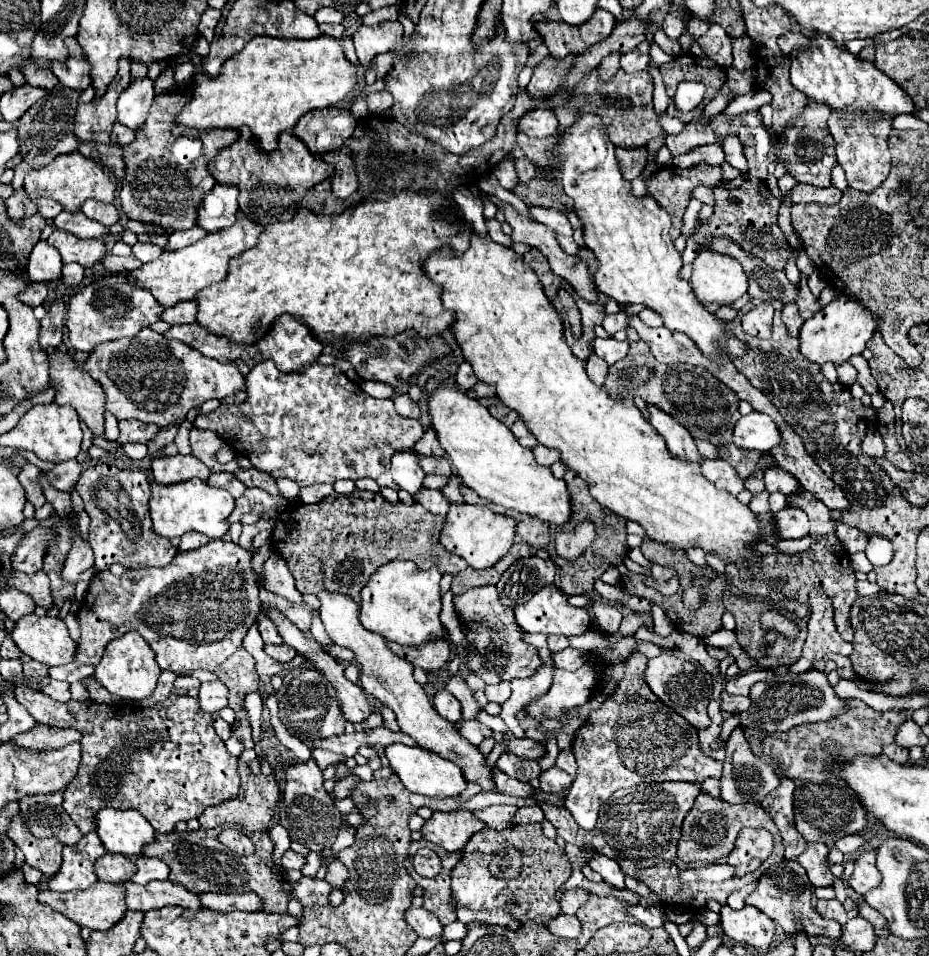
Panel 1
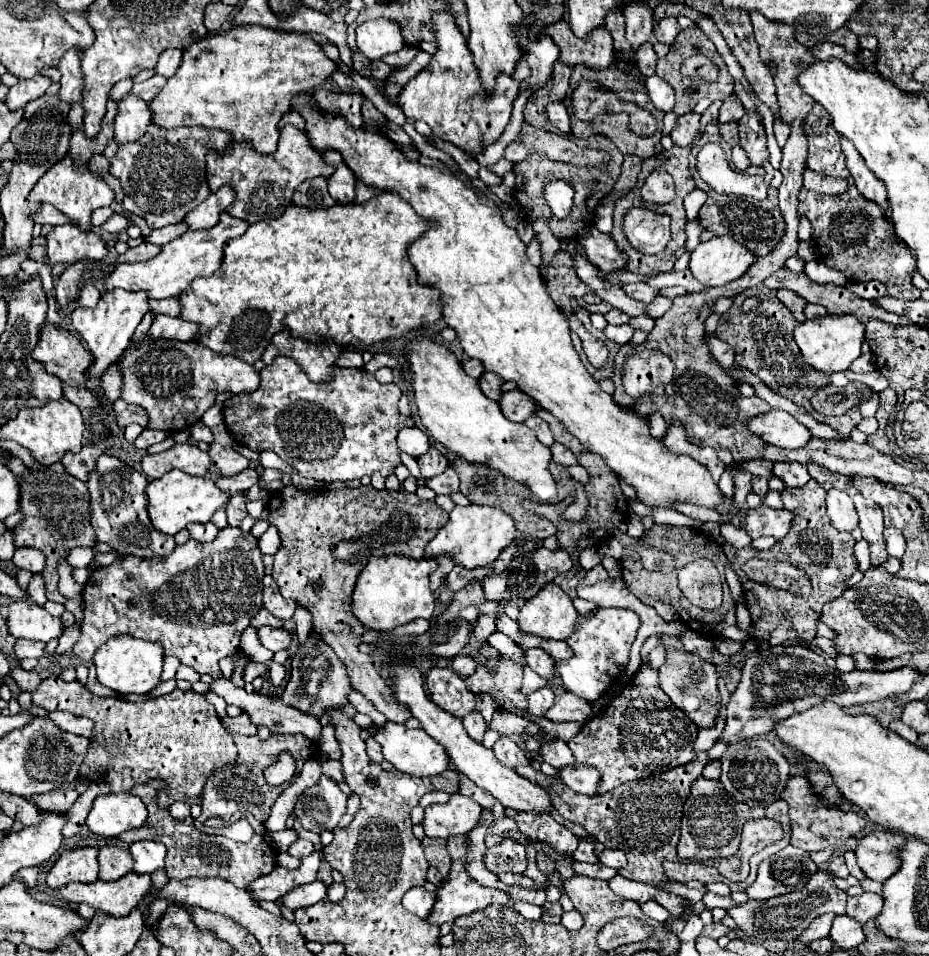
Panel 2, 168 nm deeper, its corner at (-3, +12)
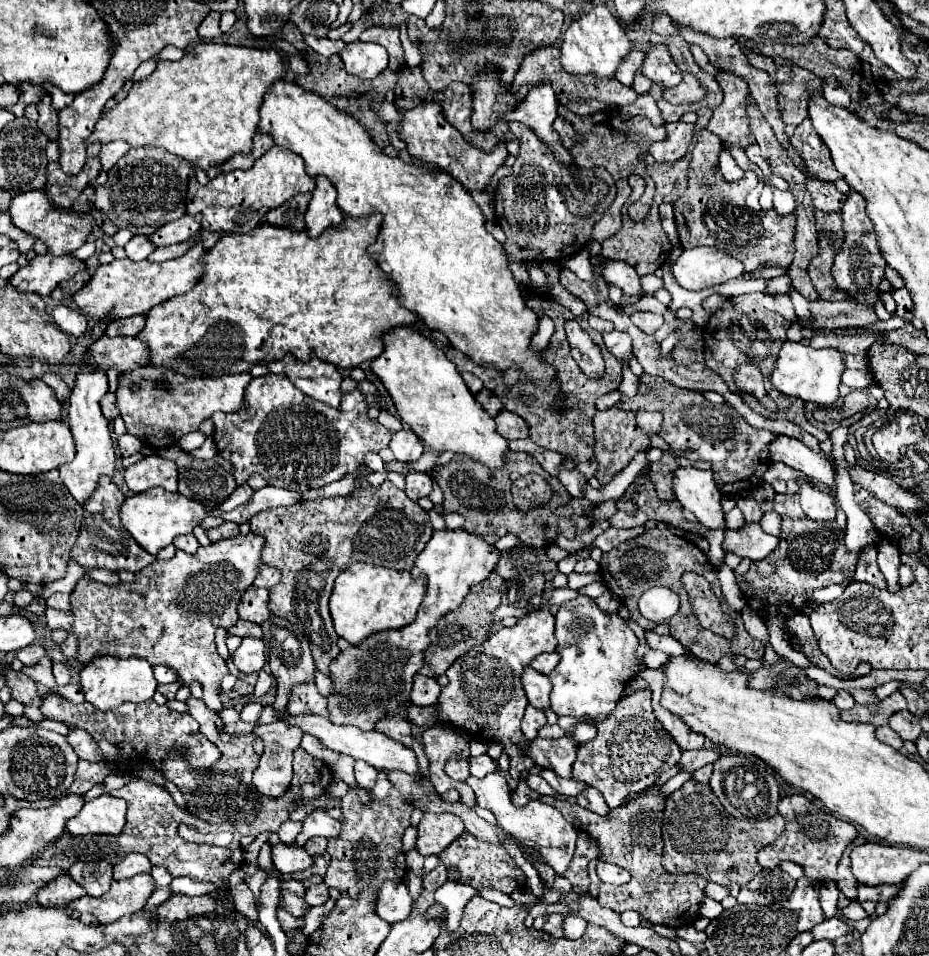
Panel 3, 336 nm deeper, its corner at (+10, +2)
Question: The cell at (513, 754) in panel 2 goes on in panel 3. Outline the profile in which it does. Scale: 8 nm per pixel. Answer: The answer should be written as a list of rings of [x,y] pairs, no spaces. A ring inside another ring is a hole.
[[[480,755],[480,757],[470,759],[470,775],[484,777],[494,771],[496,771],[496,761],[492,761],[488,755]]]

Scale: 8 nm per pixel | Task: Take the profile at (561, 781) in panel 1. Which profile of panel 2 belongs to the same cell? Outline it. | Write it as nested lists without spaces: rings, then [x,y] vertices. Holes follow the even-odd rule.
[[[575,763],[571,767],[561,767],[557,771],[559,771],[557,779],[565,787],[569,787],[575,793],[581,793],[581,795],[597,795],[597,781],[601,777],[597,769]]]

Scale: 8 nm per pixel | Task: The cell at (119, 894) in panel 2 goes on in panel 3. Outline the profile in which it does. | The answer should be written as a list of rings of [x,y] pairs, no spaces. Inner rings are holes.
[[[148,873],[136,875],[126,881],[112,881],[112,889],[102,897],[82,897],[68,907],[80,913],[92,913],[100,923],[112,923],[124,915],[140,911],[148,897],[154,893],[154,879]]]

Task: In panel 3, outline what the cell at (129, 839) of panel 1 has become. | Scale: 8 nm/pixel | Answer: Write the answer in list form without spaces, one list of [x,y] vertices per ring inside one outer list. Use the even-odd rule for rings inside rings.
[[[100,795],[94,801],[88,801],[82,811],[66,821],[66,829],[72,835],[104,833],[118,835],[126,823],[126,801],[112,795]]]

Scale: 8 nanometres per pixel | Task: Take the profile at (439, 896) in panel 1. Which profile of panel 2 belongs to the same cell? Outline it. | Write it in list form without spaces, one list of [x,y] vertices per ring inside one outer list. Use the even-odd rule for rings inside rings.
[[[425,837],[421,841],[421,845],[423,845],[425,859],[429,861],[429,865],[437,867],[437,871],[441,873],[441,885],[437,885],[437,889],[441,889],[443,887],[443,881],[445,881],[445,877],[449,873],[449,867],[451,867],[451,857],[447,853],[447,841],[433,837]]]

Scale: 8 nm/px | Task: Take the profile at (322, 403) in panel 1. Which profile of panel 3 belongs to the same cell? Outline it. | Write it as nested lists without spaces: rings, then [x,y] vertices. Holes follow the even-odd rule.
[[[266,373],[256,377],[248,385],[246,393],[246,407],[238,413],[214,413],[214,443],[218,447],[218,455],[232,463],[236,483],[246,483],[252,475],[260,473],[268,485],[304,493],[308,489],[324,487],[332,481],[342,479],[346,473],[354,473],[364,465],[364,455],[368,451],[380,451],[388,447],[392,439],[392,431],[382,427],[378,421],[368,419],[366,415],[366,401],[360,391],[342,395],[342,407],[332,409],[326,403],[314,401],[302,391],[298,391],[286,375]]]

